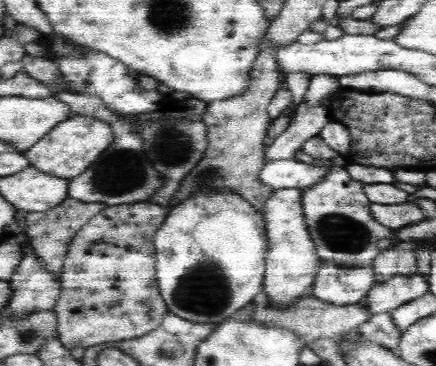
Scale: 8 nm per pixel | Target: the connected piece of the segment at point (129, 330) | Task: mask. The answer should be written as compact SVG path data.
M148 201L106 206L76 233L62 266L62 291L53 307L58 314L56 339L62 348L106 346L159 327L169 309L156 280L152 241L168 210Z

